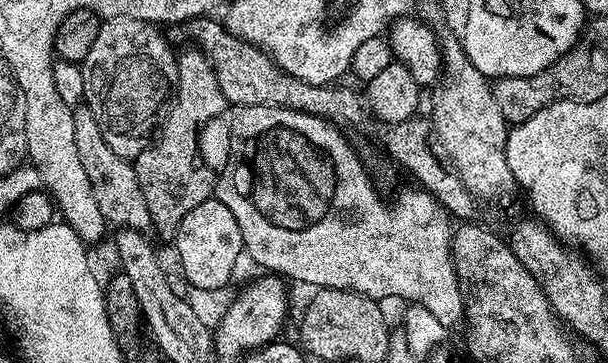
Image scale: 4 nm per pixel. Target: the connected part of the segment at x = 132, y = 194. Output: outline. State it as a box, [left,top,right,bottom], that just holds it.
[73,105,151,232]

